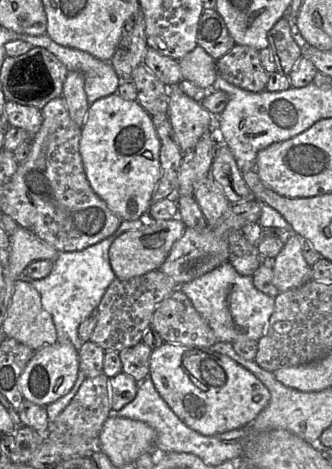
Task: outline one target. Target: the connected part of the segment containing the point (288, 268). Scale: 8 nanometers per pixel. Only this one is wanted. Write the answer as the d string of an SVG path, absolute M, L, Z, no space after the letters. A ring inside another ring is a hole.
M293 232L273 259L273 284L279 293L301 287L312 279L311 266L302 255L300 238Z

